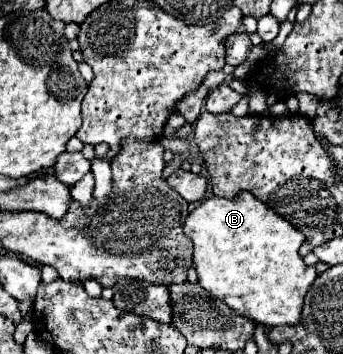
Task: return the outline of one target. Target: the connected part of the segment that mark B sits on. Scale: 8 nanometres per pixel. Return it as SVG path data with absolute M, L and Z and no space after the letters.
M240 191L234 199L208 197L190 211L184 233L194 243L194 267L198 281L212 295L212 299L224 301L238 315L258 321L266 327L296 325L300 321L304 295L316 279L316 269L308 267L298 255L304 235L298 233L298 229L294 229L286 219L276 215L268 205L248 191Z

